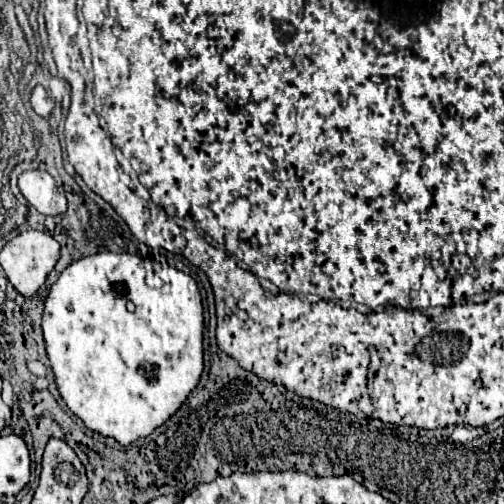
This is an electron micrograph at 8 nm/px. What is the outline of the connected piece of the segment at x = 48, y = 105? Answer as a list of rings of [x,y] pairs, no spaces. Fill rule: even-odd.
[[[36,84],[36,86],[32,88],[32,94],[30,94],[30,106],[34,108],[36,114],[48,118],[50,112],[52,112],[52,108],[54,108],[54,100],[50,98],[50,94],[46,92],[44,86]]]

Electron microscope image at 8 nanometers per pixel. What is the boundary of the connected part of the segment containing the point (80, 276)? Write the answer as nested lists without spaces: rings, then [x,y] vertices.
[[[137,251],[136,254],[116,254],[116,252],[98,252],[80,260],[70,262],[66,270],[58,276],[58,280],[50,286],[50,292],[44,302],[44,316],[42,316],[42,332],[44,332],[44,342],[46,342],[46,352],[56,376],[58,390],[66,402],[66,406],[80,418],[84,424],[108,438],[114,438],[122,446],[134,444],[138,438],[148,436],[154,428],[162,426],[186,400],[190,390],[198,384],[200,374],[204,370],[202,362],[202,340],[204,340],[204,316],[202,316],[202,298],[198,292],[198,286],[194,278],[186,276],[184,272],[172,266],[167,266],[163,270],[159,262],[151,257],[152,262],[143,260]]]

